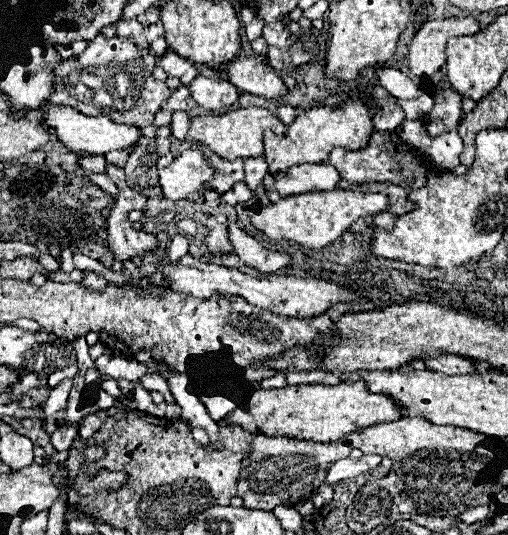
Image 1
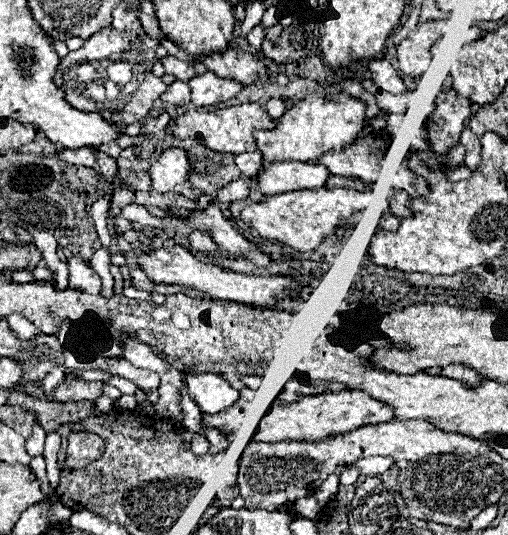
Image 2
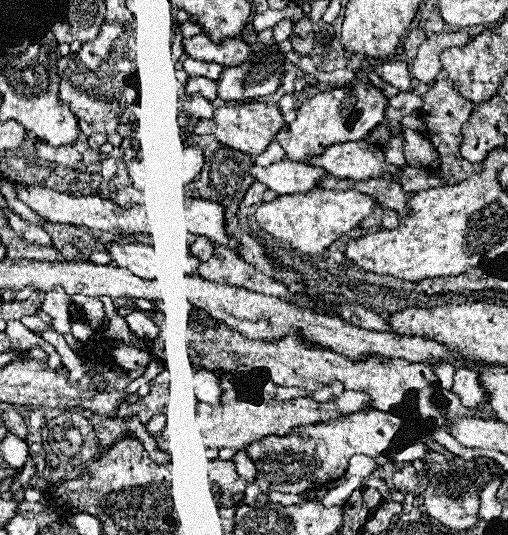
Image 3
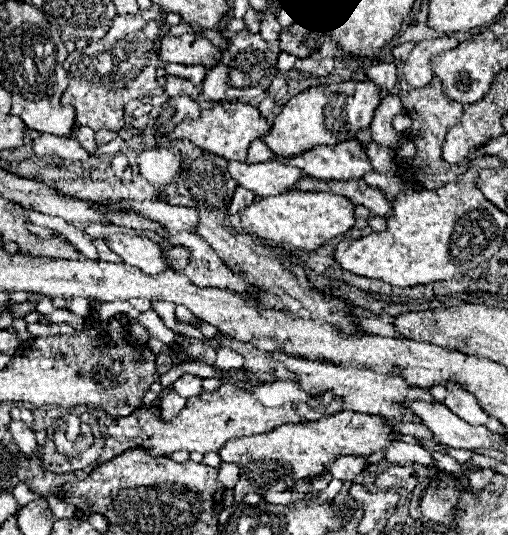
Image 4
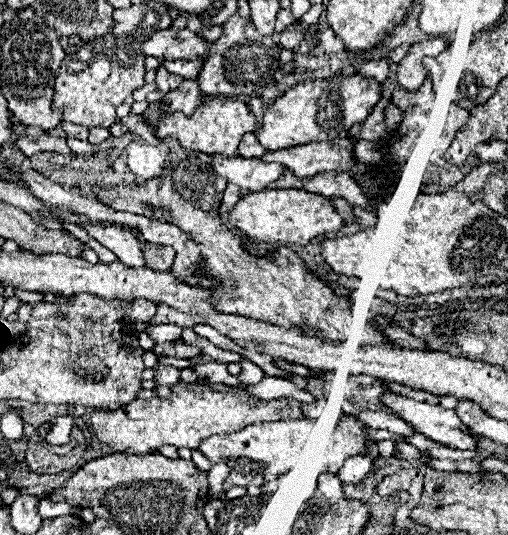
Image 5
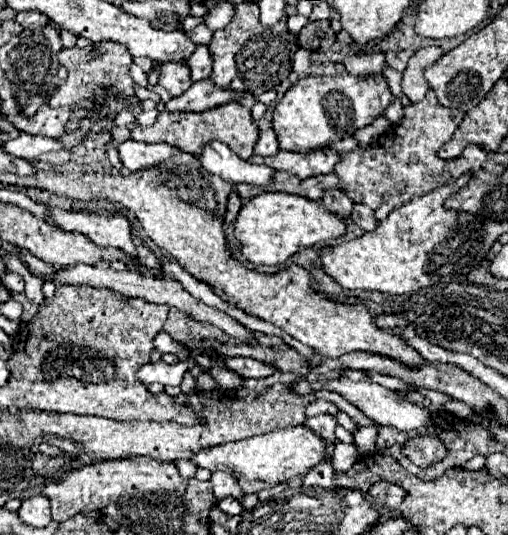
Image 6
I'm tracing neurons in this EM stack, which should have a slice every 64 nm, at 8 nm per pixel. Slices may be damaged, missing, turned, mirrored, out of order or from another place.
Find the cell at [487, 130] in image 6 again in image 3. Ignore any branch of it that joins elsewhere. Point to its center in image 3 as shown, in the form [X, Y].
[489, 128]

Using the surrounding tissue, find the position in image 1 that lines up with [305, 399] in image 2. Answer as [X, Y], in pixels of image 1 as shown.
[297, 395]

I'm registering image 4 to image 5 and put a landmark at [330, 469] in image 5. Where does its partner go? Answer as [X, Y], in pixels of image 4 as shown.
[321, 465]

